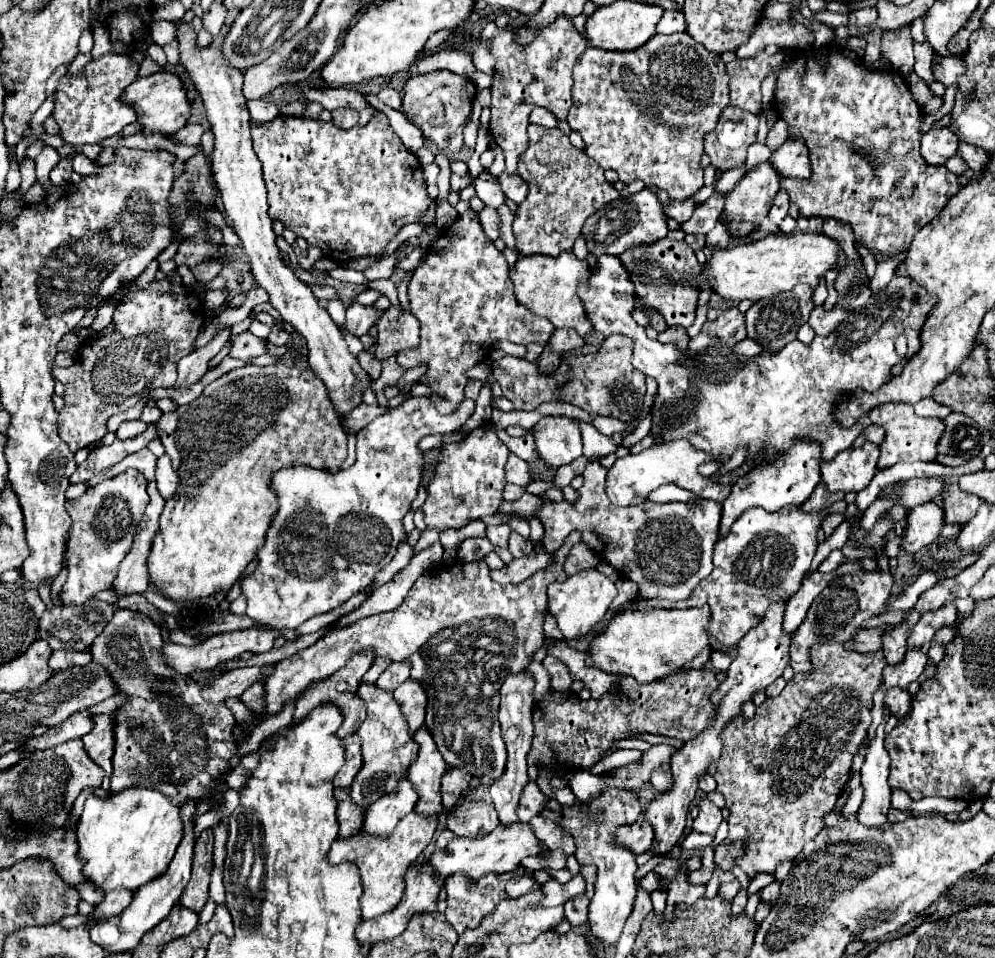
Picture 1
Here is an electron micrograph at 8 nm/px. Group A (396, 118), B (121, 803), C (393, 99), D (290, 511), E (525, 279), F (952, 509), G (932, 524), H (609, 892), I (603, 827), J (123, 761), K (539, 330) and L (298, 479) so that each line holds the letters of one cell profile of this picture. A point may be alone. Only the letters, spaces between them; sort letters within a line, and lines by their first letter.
A
B
C
D L
E
F
G
H I
J
K

